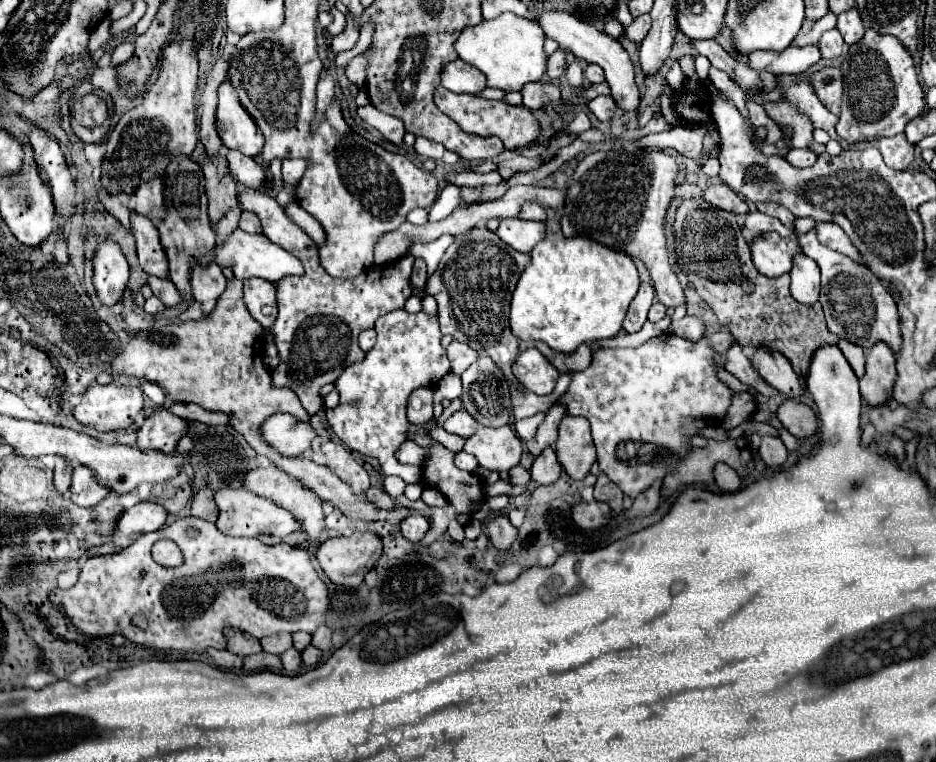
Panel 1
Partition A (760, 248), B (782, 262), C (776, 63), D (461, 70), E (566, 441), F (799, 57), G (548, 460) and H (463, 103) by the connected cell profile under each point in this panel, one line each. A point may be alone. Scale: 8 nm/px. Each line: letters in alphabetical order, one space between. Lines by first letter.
A B
C F
D
E
G
H

